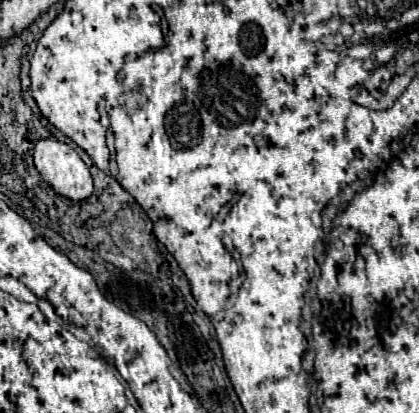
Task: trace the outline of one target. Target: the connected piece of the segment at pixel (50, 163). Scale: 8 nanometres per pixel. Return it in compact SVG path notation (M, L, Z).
M54 138L36 142L34 164L42 180L60 196L86 200L92 194L90 170L68 144Z

